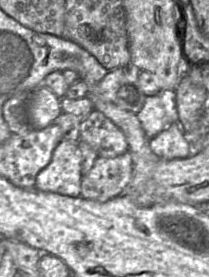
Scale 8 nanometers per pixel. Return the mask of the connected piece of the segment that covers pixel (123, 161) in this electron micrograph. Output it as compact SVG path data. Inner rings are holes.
M128 151L113 157L97 157L90 171L82 177L80 196L105 202L121 195L133 174L133 162Z

